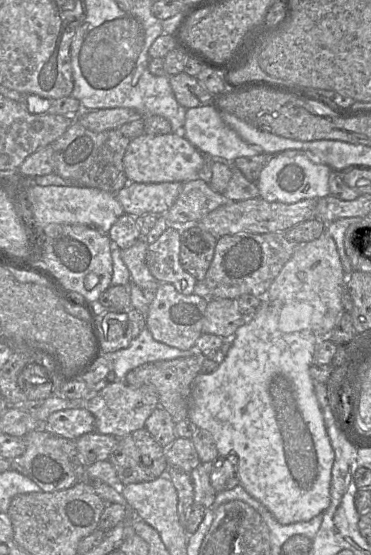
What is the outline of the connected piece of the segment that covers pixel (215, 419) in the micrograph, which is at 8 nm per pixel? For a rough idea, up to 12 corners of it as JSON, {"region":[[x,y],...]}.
{"region":[[261,299],[189,419],[280,524],[330,505],[319,339]]}

